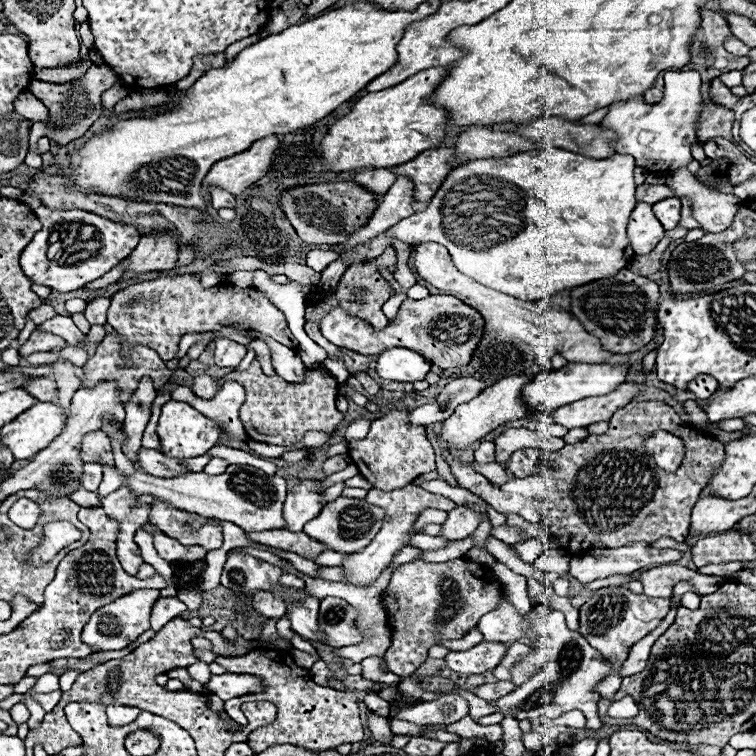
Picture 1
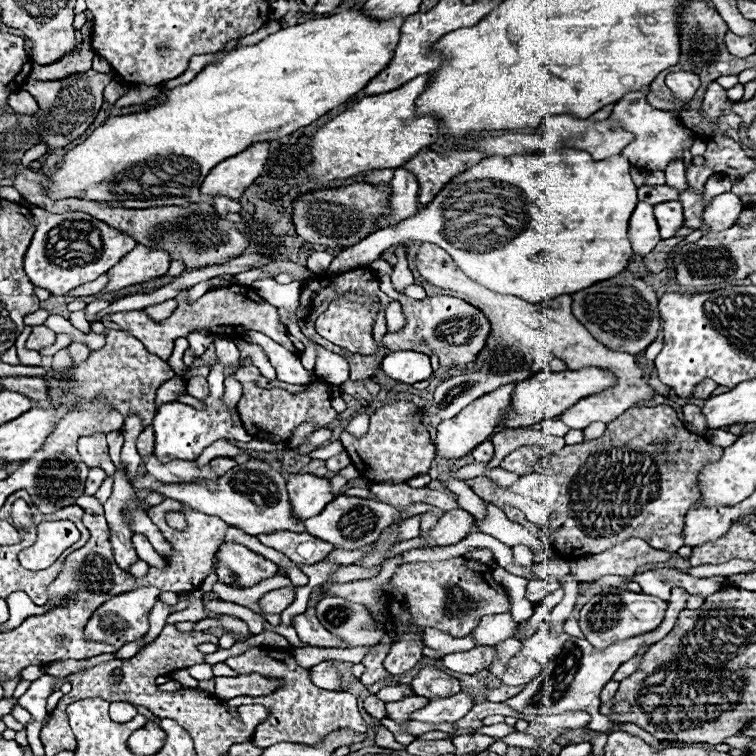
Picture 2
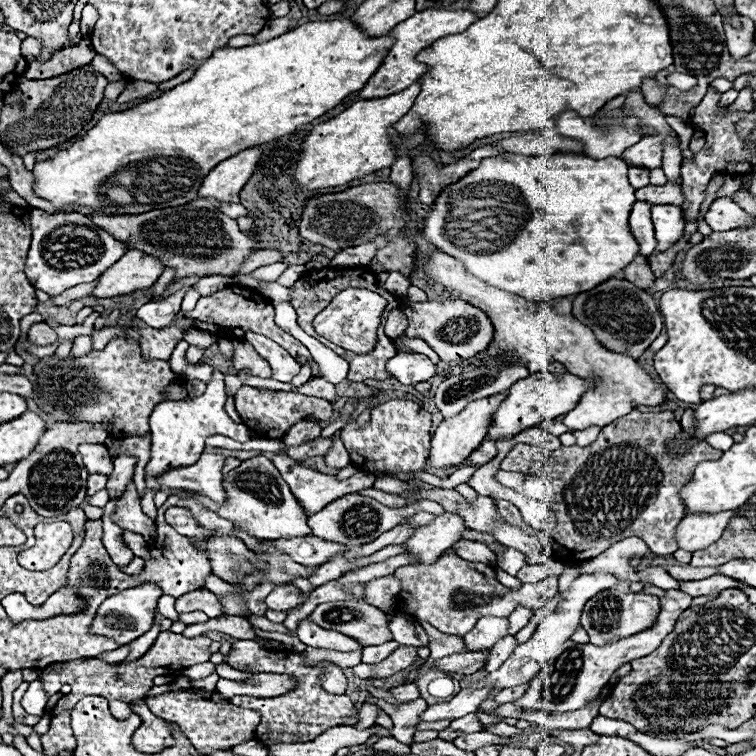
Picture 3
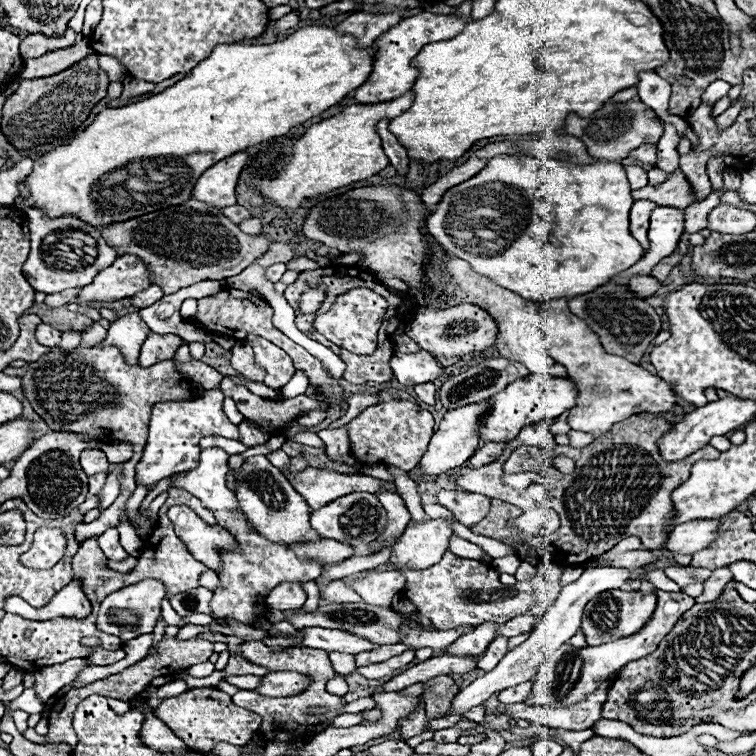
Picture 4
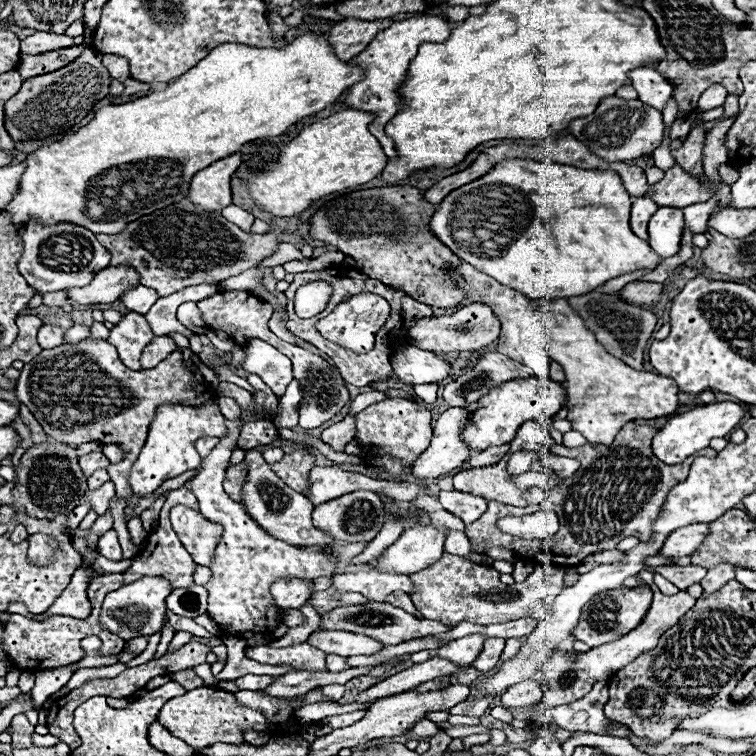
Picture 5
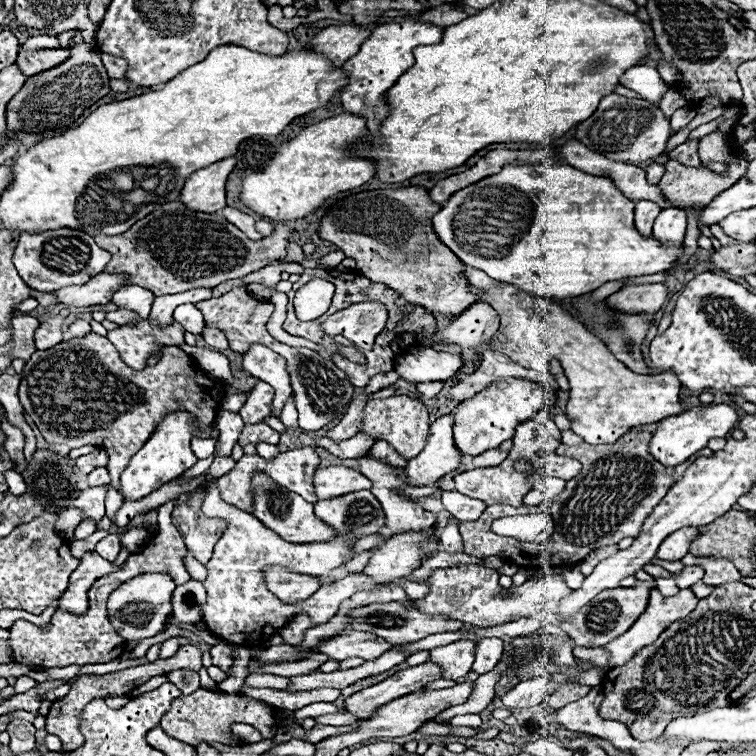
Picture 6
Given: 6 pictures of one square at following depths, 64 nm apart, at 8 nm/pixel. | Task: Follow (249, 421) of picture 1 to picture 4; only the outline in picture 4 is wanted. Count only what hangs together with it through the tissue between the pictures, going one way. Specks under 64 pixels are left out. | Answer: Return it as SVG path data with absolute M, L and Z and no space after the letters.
M227 376L221 381L220 389L224 396L228 396L236 402L236 406L244 414L244 418L248 418L252 422L260 422L260 424L264 422L264 428L272 430L272 432L282 428L288 420L294 420L308 410L316 410L316 406L324 408L324 402L318 402L304 394L296 396L292 400L280 400L280 398L266 400L266 398L252 394L250 390L231 381Z

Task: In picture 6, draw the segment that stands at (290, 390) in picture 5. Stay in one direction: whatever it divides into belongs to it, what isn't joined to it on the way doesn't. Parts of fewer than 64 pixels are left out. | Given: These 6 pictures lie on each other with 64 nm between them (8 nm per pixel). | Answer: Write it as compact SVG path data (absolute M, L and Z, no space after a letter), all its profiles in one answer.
M290 396L280 413L279 420L286 425L288 430L297 429L298 426L298 413L294 406L294 397Z

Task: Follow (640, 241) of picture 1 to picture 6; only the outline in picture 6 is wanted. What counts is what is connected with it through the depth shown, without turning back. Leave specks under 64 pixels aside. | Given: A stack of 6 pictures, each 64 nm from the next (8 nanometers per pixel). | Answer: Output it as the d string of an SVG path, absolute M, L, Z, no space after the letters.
M638 200L636 210L634 210L634 220L636 220L638 232L644 236L652 236L652 224L660 212L662 212L662 208L658 204L654 204L650 200Z

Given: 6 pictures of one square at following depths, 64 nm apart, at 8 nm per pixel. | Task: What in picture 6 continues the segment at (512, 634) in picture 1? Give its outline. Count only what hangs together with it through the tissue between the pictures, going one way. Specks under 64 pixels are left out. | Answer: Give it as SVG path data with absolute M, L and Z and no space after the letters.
M460 640L448 646L430 650L428 662L434 662L442 668L442 678L460 678L466 676L474 662L474 646L478 642Z

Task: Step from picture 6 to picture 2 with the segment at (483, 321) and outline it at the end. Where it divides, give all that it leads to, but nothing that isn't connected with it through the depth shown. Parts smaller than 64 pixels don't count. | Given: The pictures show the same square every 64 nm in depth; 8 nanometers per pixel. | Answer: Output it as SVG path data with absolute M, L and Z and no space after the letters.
M402 296L402 306L406 326L396 334L386 334L386 346L390 350L426 350L426 354L436 354L440 358L440 366L466 366L486 346L490 334L488 318L460 298L434 296L412 300Z

